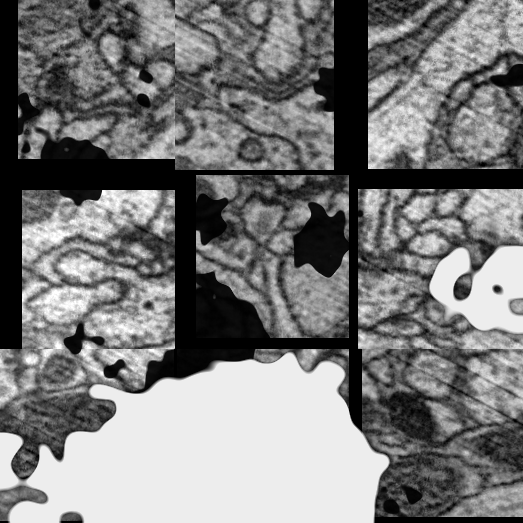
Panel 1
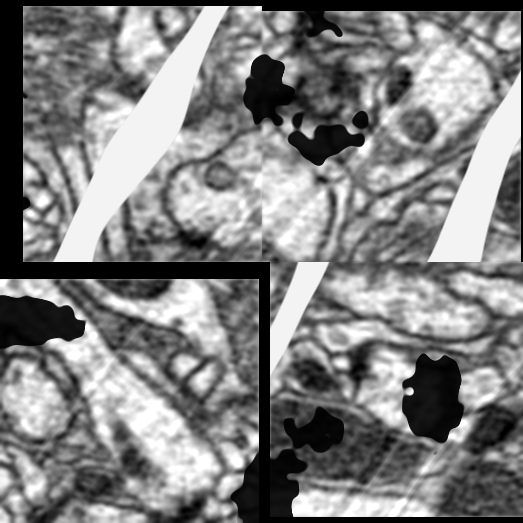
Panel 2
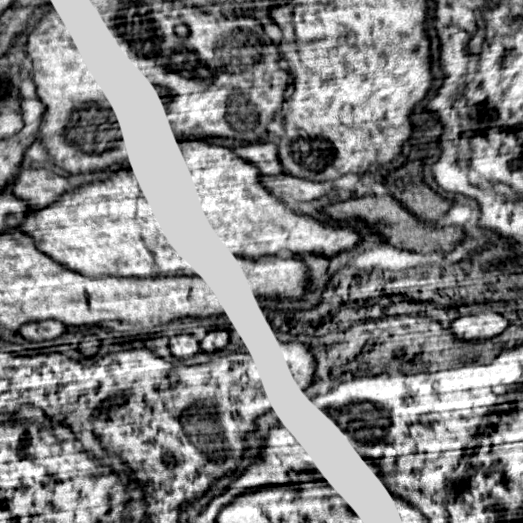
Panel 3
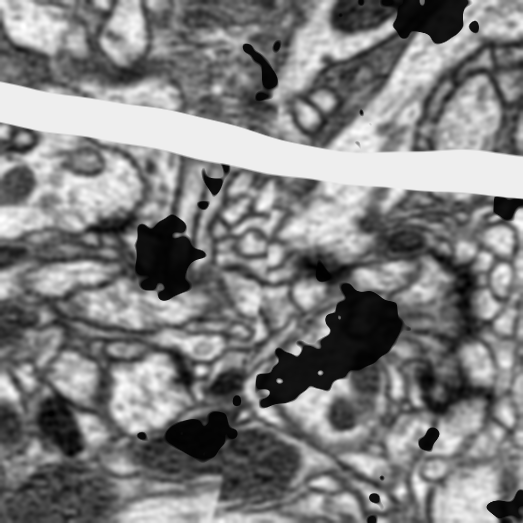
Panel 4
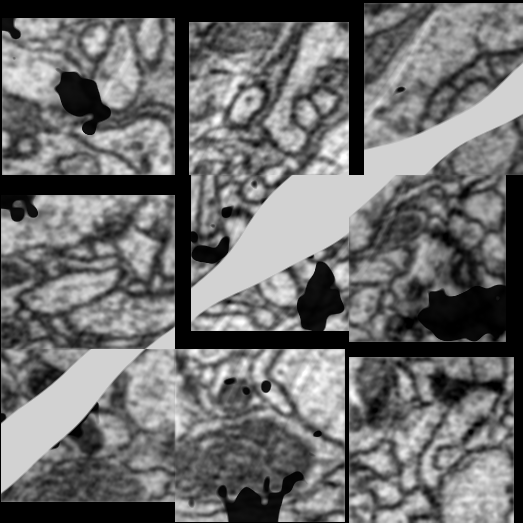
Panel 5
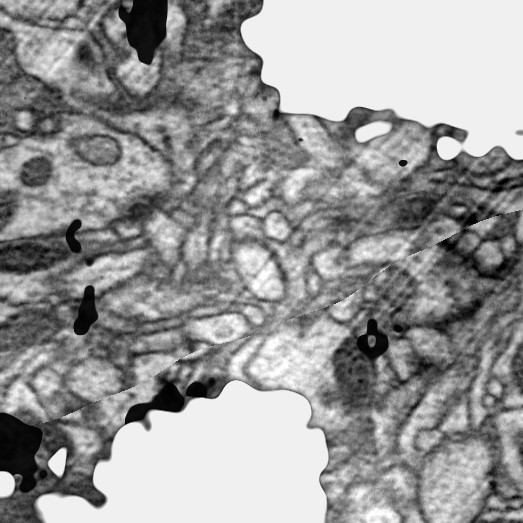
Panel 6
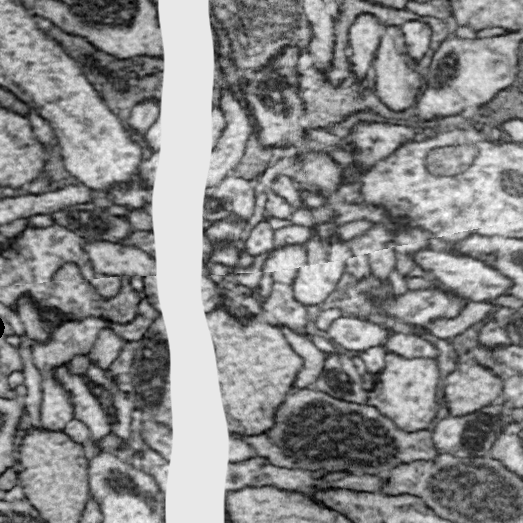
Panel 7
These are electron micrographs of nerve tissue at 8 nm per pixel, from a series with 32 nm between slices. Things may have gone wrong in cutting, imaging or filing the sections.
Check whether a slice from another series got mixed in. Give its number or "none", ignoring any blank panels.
3

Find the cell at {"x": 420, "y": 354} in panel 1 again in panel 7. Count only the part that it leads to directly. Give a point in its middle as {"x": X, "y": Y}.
{"x": 463, "y": 393}

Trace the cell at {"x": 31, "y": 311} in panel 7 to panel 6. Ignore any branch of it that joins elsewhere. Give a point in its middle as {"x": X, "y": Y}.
{"x": 485, "y": 314}

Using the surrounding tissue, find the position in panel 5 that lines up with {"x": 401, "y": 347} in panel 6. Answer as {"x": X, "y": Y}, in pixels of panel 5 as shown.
{"x": 424, "y": 369}

